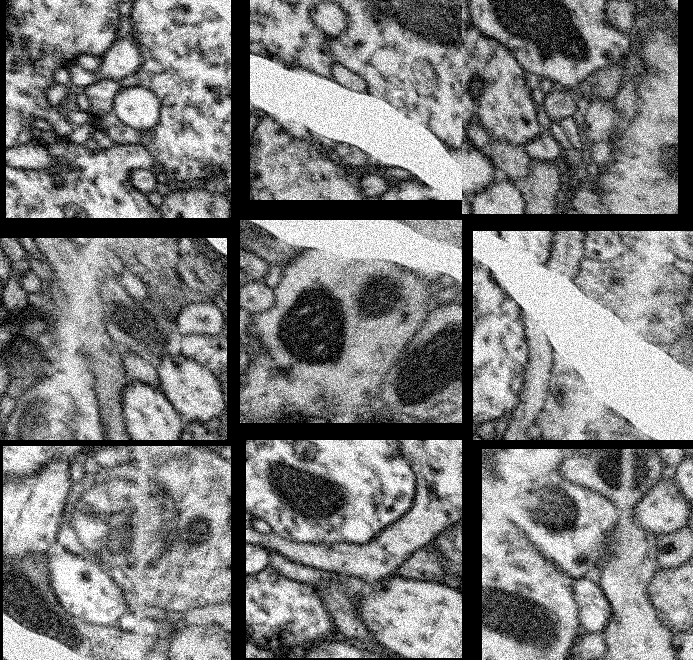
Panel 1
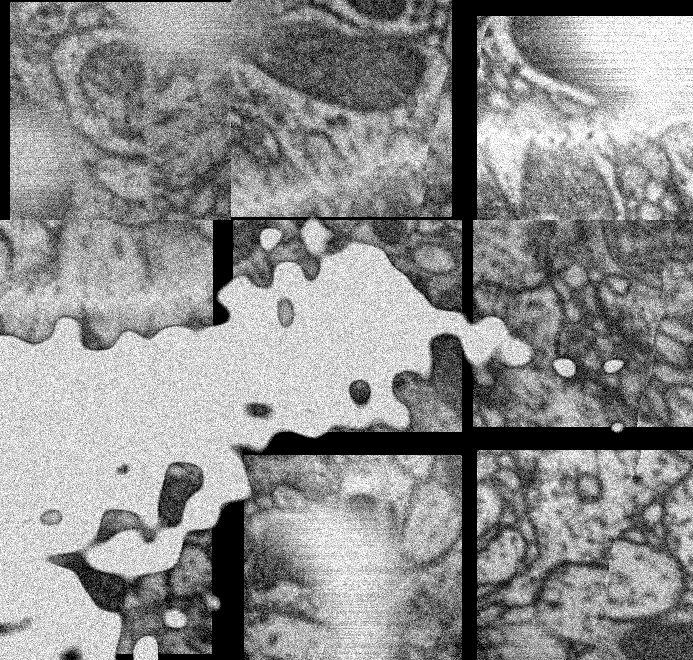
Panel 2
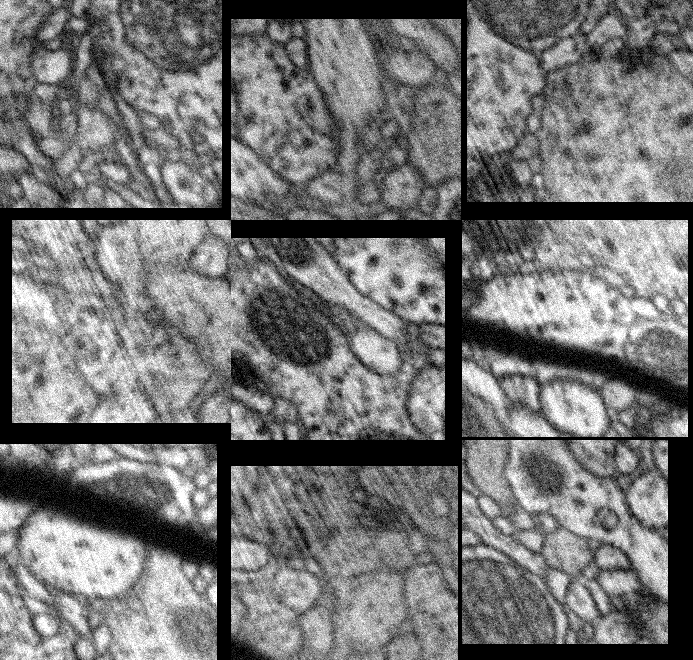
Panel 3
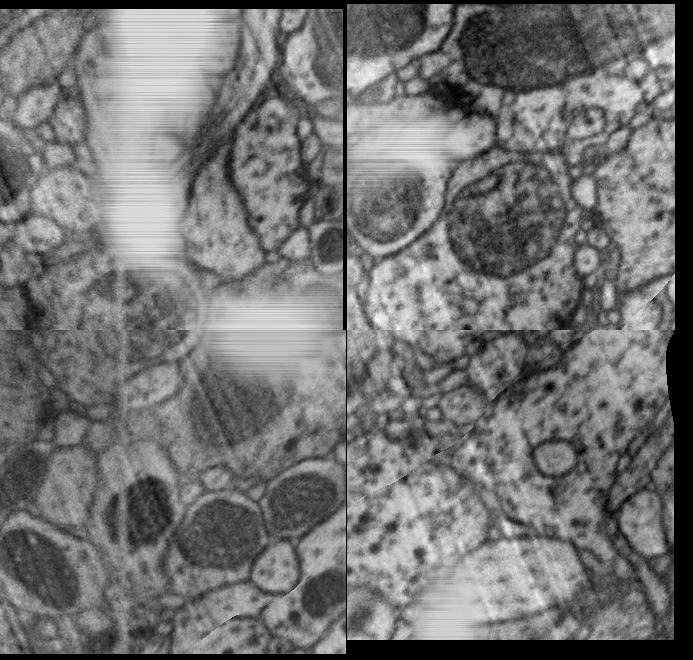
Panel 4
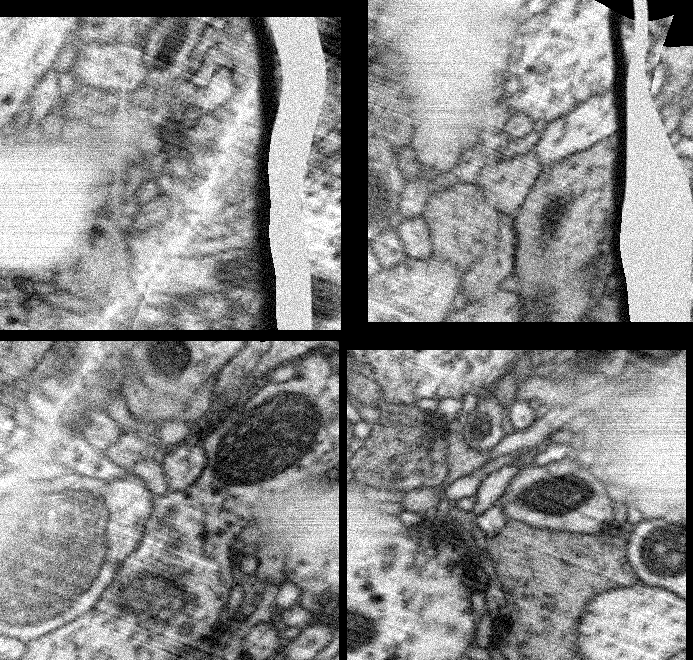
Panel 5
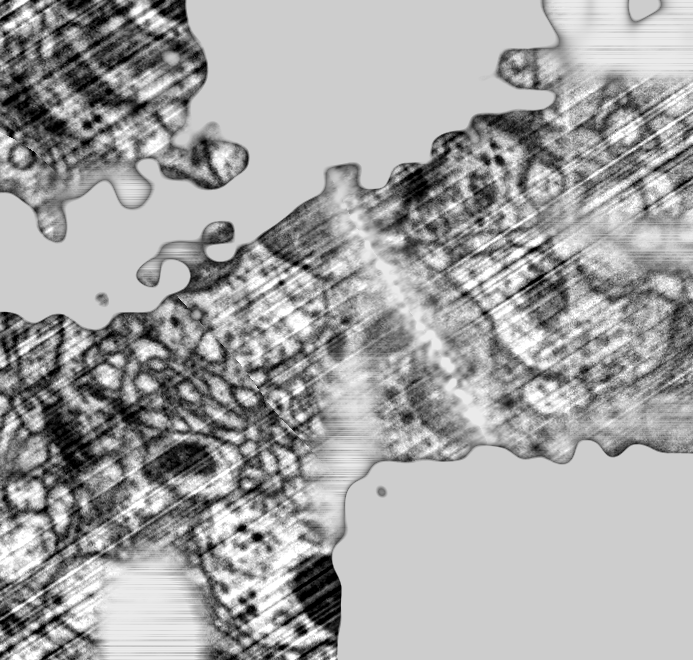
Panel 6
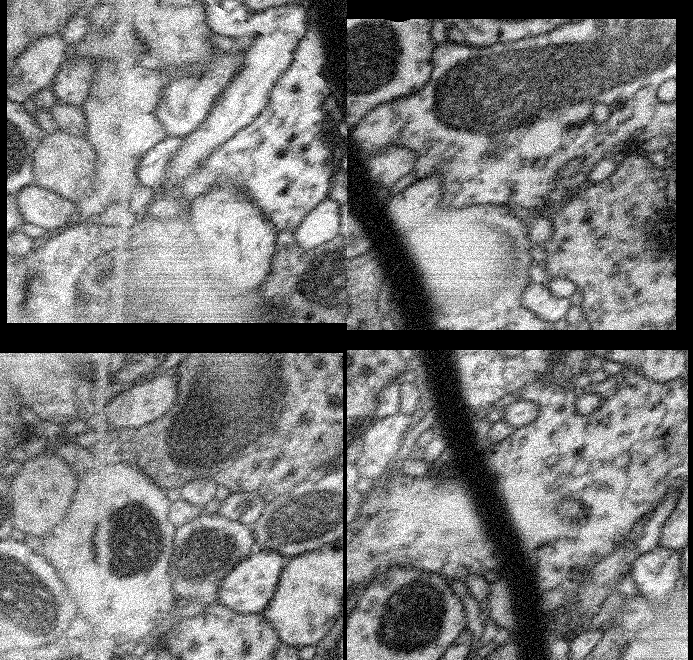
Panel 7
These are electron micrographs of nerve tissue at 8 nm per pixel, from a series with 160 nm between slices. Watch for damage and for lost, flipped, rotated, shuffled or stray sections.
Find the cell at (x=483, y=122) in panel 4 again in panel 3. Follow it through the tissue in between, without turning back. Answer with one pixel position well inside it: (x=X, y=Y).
(x=381, y=355)

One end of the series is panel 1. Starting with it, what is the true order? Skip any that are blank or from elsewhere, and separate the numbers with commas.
1, 7, 4, 2, 6, 3, 5

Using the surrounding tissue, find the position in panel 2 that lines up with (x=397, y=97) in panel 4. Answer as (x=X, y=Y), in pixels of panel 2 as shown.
(x=531, y=112)

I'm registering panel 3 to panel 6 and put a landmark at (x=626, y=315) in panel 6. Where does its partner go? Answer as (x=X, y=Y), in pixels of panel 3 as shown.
(x=185, y=329)

